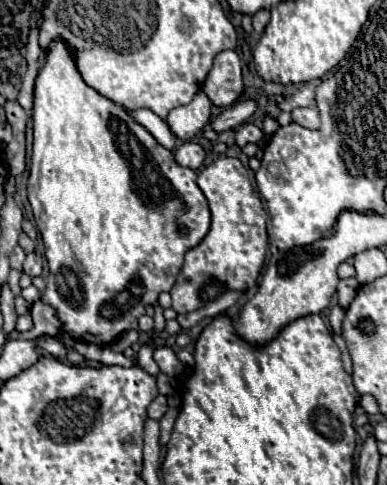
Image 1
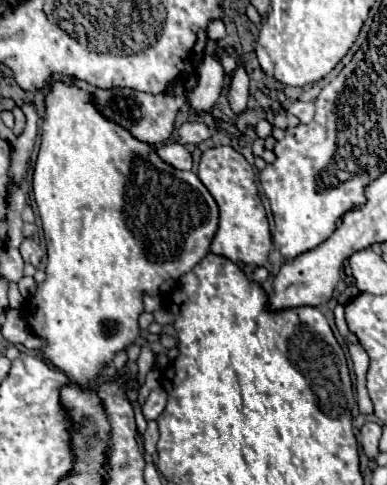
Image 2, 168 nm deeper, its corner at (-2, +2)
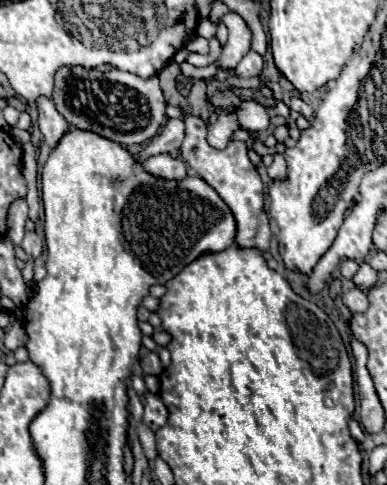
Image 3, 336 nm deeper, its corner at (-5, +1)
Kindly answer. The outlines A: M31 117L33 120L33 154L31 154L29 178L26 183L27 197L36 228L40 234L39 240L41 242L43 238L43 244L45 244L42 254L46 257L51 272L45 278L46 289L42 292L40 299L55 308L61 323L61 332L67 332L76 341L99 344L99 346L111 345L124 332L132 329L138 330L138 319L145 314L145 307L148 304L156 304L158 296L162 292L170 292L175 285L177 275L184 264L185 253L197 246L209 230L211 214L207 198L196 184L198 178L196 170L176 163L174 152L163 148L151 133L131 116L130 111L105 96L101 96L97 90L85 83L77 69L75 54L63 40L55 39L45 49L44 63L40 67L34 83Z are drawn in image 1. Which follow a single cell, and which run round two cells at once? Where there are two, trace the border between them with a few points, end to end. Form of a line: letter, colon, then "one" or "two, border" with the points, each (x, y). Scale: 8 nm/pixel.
A: one

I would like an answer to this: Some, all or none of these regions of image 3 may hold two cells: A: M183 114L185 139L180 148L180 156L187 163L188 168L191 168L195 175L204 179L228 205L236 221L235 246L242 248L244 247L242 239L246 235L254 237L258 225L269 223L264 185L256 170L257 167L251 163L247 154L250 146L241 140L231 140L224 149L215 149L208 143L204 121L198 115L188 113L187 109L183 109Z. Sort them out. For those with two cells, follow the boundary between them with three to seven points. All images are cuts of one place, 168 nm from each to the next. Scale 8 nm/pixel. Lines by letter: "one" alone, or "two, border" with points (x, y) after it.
A: one

